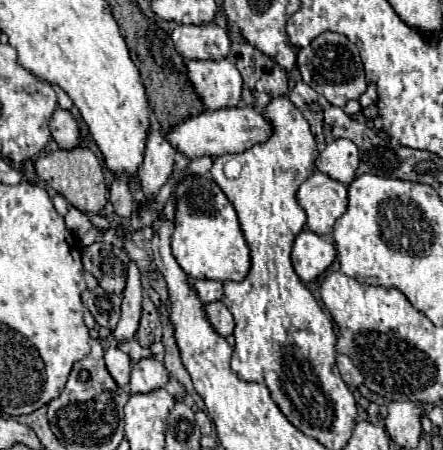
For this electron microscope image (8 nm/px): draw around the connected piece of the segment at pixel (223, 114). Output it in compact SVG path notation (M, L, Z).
M241 105L241 107L229 107L219 111L205 111L197 117L189 117L171 131L165 133L165 139L185 157L197 159L197 157L219 157L225 153L243 153L245 149L253 147L255 143L267 141L271 133L269 121L263 117L263 113L255 111L253 107Z

